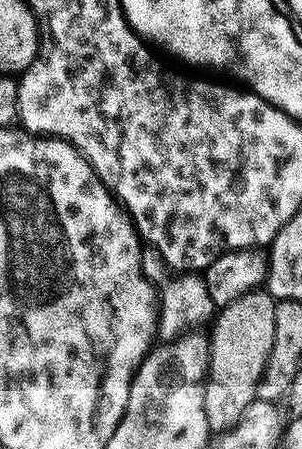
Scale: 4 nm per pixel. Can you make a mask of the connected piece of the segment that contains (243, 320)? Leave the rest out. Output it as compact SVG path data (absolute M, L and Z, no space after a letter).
M257 289L215 312L211 324L212 344L206 347L206 382L203 384L209 428L233 424L255 398L260 376L263 376L268 354L272 351L276 304L277 300L267 290Z

